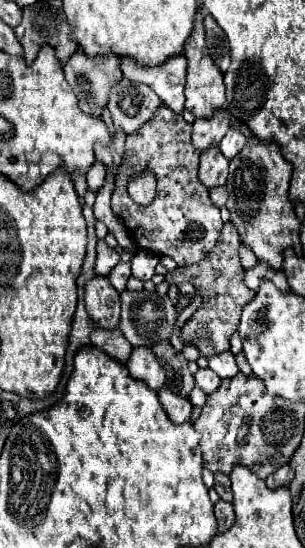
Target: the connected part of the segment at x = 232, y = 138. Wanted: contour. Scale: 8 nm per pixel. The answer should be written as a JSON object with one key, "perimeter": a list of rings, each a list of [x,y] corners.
{"perimeter":[[[231,127],[231,129],[227,131],[227,135],[221,139],[219,149],[221,149],[221,153],[223,153],[227,159],[233,159],[233,155],[237,155],[237,151],[241,151],[241,147],[243,147],[245,143],[247,143],[245,135],[243,135],[239,129]]]}

